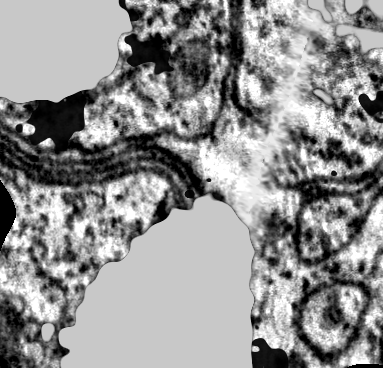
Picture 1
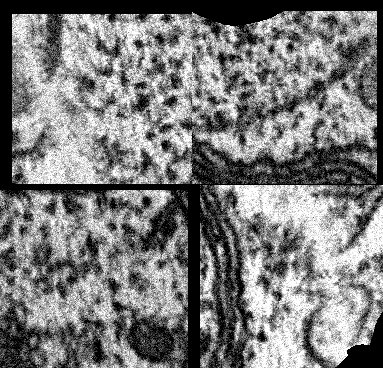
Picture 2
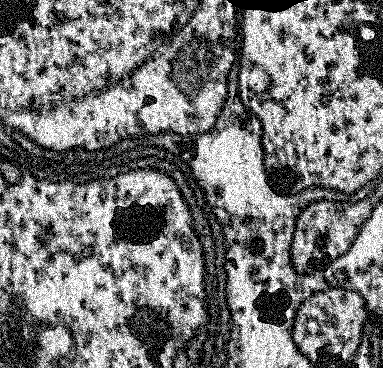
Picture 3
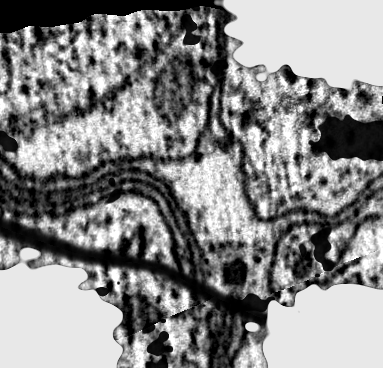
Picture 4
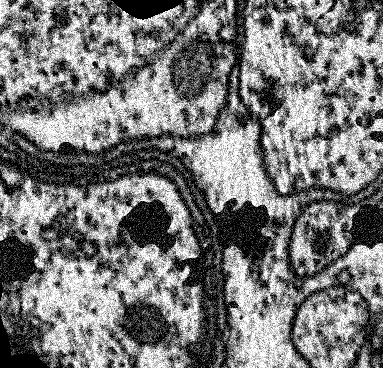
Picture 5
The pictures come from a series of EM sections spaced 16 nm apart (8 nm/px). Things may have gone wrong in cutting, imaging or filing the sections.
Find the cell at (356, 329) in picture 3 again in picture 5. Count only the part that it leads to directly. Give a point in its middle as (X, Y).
(329, 329)

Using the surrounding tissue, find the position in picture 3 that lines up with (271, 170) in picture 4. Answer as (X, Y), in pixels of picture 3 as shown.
(290, 147)

